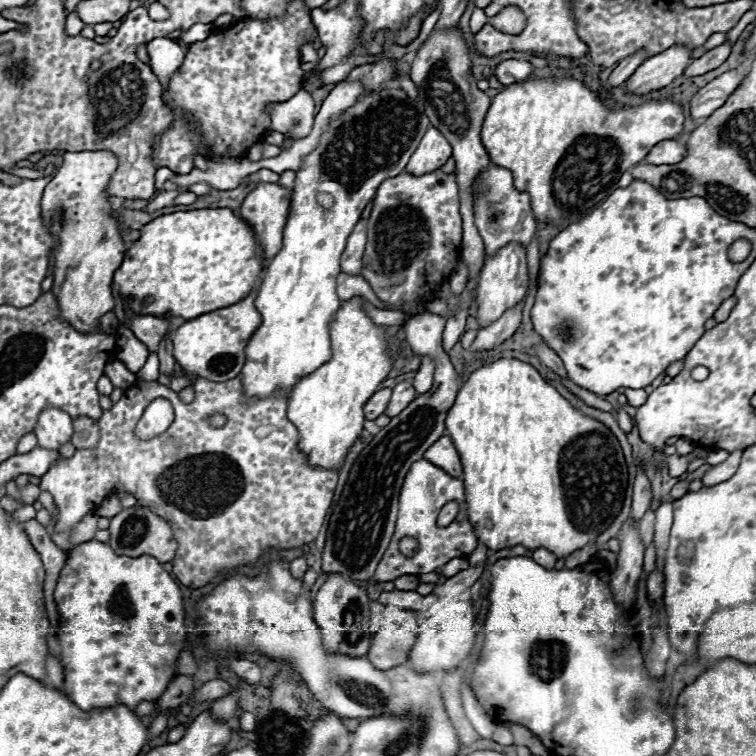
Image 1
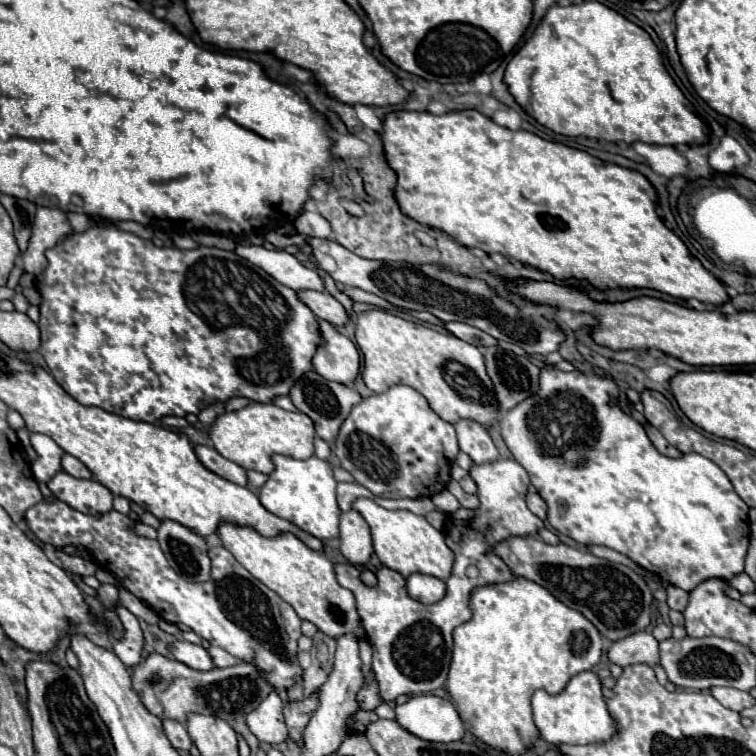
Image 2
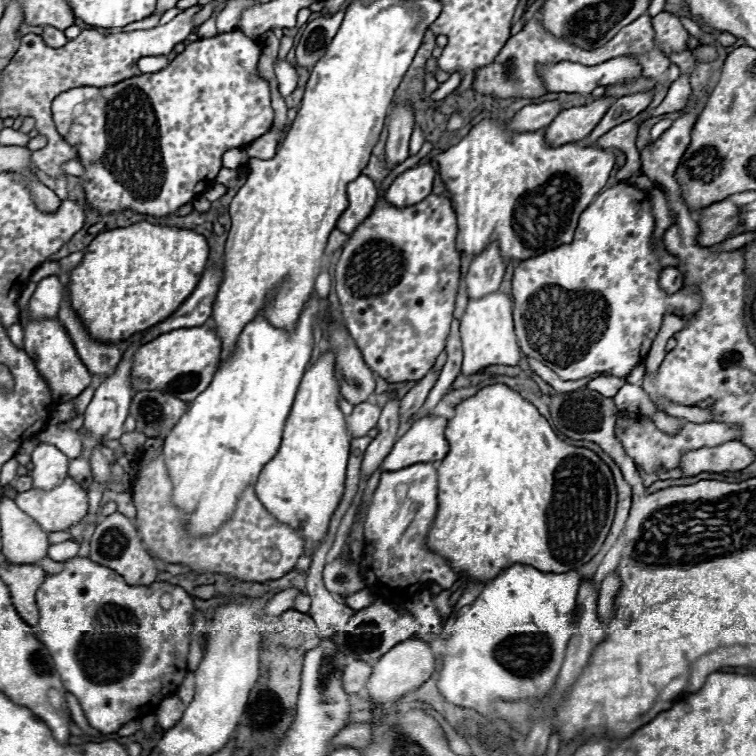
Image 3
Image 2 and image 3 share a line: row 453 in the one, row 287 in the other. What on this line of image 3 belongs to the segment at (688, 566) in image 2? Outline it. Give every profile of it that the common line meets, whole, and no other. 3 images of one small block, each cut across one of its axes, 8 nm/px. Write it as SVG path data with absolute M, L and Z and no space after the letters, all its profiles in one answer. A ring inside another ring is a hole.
M620 182L598 194L580 214L570 244L516 266L512 278L514 332L530 370L554 390L558 384L554 384L554 376L548 376L548 370L562 382L592 374L626 378L648 354L666 312L684 316L700 308L702 298L696 288L670 296L660 290L660 270L676 266L678 260L664 248L660 252L650 248L652 230L648 194Z

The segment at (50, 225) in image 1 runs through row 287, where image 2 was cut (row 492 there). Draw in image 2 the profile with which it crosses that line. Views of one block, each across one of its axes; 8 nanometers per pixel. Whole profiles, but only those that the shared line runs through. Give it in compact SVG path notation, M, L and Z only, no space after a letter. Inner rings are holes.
M56 472L48 482L52 494L82 514L106 514L112 510L112 492L96 480L80 480L66 472Z

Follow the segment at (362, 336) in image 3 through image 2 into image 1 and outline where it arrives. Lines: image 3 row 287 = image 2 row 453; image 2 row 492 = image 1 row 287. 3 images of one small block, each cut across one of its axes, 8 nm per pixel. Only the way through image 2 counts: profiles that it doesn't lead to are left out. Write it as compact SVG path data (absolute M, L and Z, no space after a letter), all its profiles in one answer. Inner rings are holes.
M442 168L422 176L402 172L386 178L374 196L362 274L386 304L400 306L410 300L424 302L422 298L434 294L438 282L454 270L460 240L462 214L456 174L446 174Z

